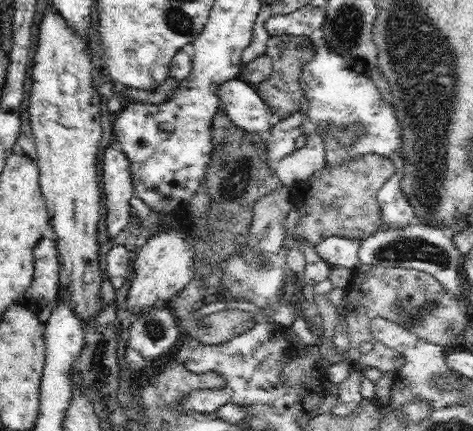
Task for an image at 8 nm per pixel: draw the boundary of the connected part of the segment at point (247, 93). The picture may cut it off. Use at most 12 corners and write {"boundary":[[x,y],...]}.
{"boundary":[[241,78],[219,85],[239,128],[270,131],[275,115]]}

